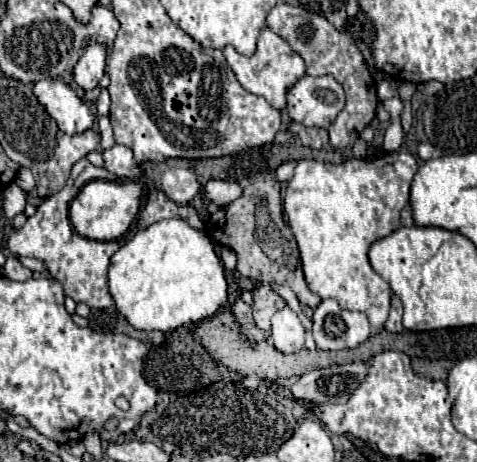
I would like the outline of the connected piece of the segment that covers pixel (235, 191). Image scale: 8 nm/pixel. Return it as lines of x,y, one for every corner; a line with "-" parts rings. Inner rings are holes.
209,180
203,188
203,194
207,200
215,202
217,206
227,206
233,200
241,198
243,188
237,182
229,182
229,180

